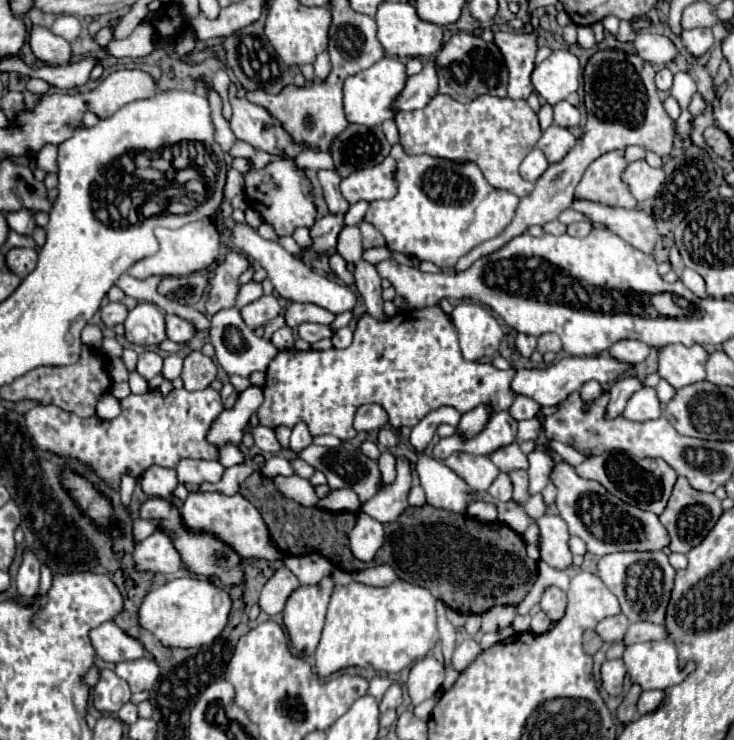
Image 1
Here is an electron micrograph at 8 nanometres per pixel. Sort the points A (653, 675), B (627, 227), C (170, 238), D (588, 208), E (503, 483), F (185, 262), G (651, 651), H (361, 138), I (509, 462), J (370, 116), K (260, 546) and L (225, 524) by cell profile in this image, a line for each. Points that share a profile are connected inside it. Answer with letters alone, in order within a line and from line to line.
A G
B D
C F
E
H
I
J
K L

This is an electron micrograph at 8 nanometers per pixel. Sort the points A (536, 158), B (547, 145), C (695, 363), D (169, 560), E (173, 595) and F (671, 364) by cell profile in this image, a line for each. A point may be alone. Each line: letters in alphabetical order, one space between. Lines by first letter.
A
B
C F
D
E

